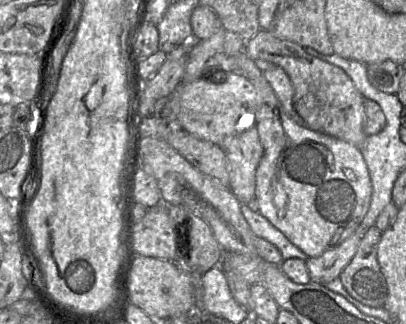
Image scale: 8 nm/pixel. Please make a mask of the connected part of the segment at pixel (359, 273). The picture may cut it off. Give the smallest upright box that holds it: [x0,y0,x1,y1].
[339,225,388,308]

